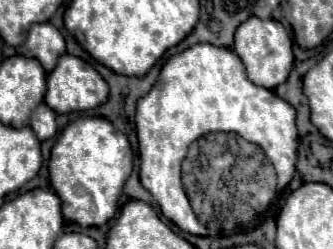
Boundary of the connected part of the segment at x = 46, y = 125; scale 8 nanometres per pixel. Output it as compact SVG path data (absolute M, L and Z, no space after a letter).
M39 104L39 108L31 114L31 128L41 142L47 138L53 138L57 134L55 112L51 112L51 108L47 108L47 104Z

